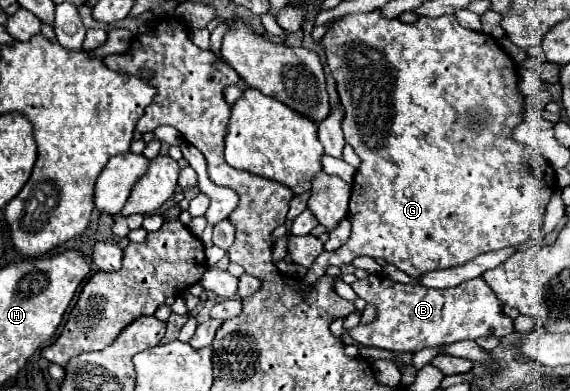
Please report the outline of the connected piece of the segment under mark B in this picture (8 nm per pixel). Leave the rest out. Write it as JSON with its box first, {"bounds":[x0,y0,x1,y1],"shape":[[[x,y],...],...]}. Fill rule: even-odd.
{"bounds":[348,275,514,353],"shape":[[[368,275],[366,279],[356,279],[352,283],[352,289],[360,299],[366,303],[372,303],[376,307],[376,317],[370,323],[358,323],[356,327],[348,329],[348,335],[362,345],[372,345],[380,349],[390,351],[410,351],[416,353],[426,347],[438,347],[446,343],[456,343],[462,339],[478,339],[478,337],[506,337],[514,331],[514,321],[502,311],[502,301],[496,297],[496,293],[488,287],[488,283],[482,277],[464,281],[450,289],[426,289],[422,285],[404,285],[388,279],[386,275]]]}

